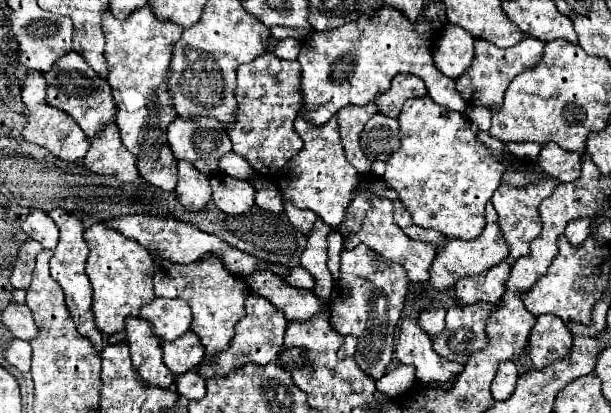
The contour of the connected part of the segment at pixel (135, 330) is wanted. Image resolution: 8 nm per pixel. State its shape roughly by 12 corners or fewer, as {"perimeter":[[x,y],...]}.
{"perimeter":[[128,317],[132,367],[144,385],[170,389],[160,339],[140,317]]}

